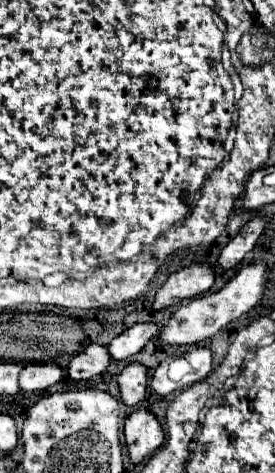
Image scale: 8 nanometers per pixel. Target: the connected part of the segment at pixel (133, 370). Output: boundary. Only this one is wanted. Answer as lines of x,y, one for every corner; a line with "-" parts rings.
132,362
128,364
120,376
118,376
118,386
120,386
120,394
124,404
134,406
140,400
144,400
144,392
146,392
146,384
148,384
148,376
146,376
146,366
140,362

